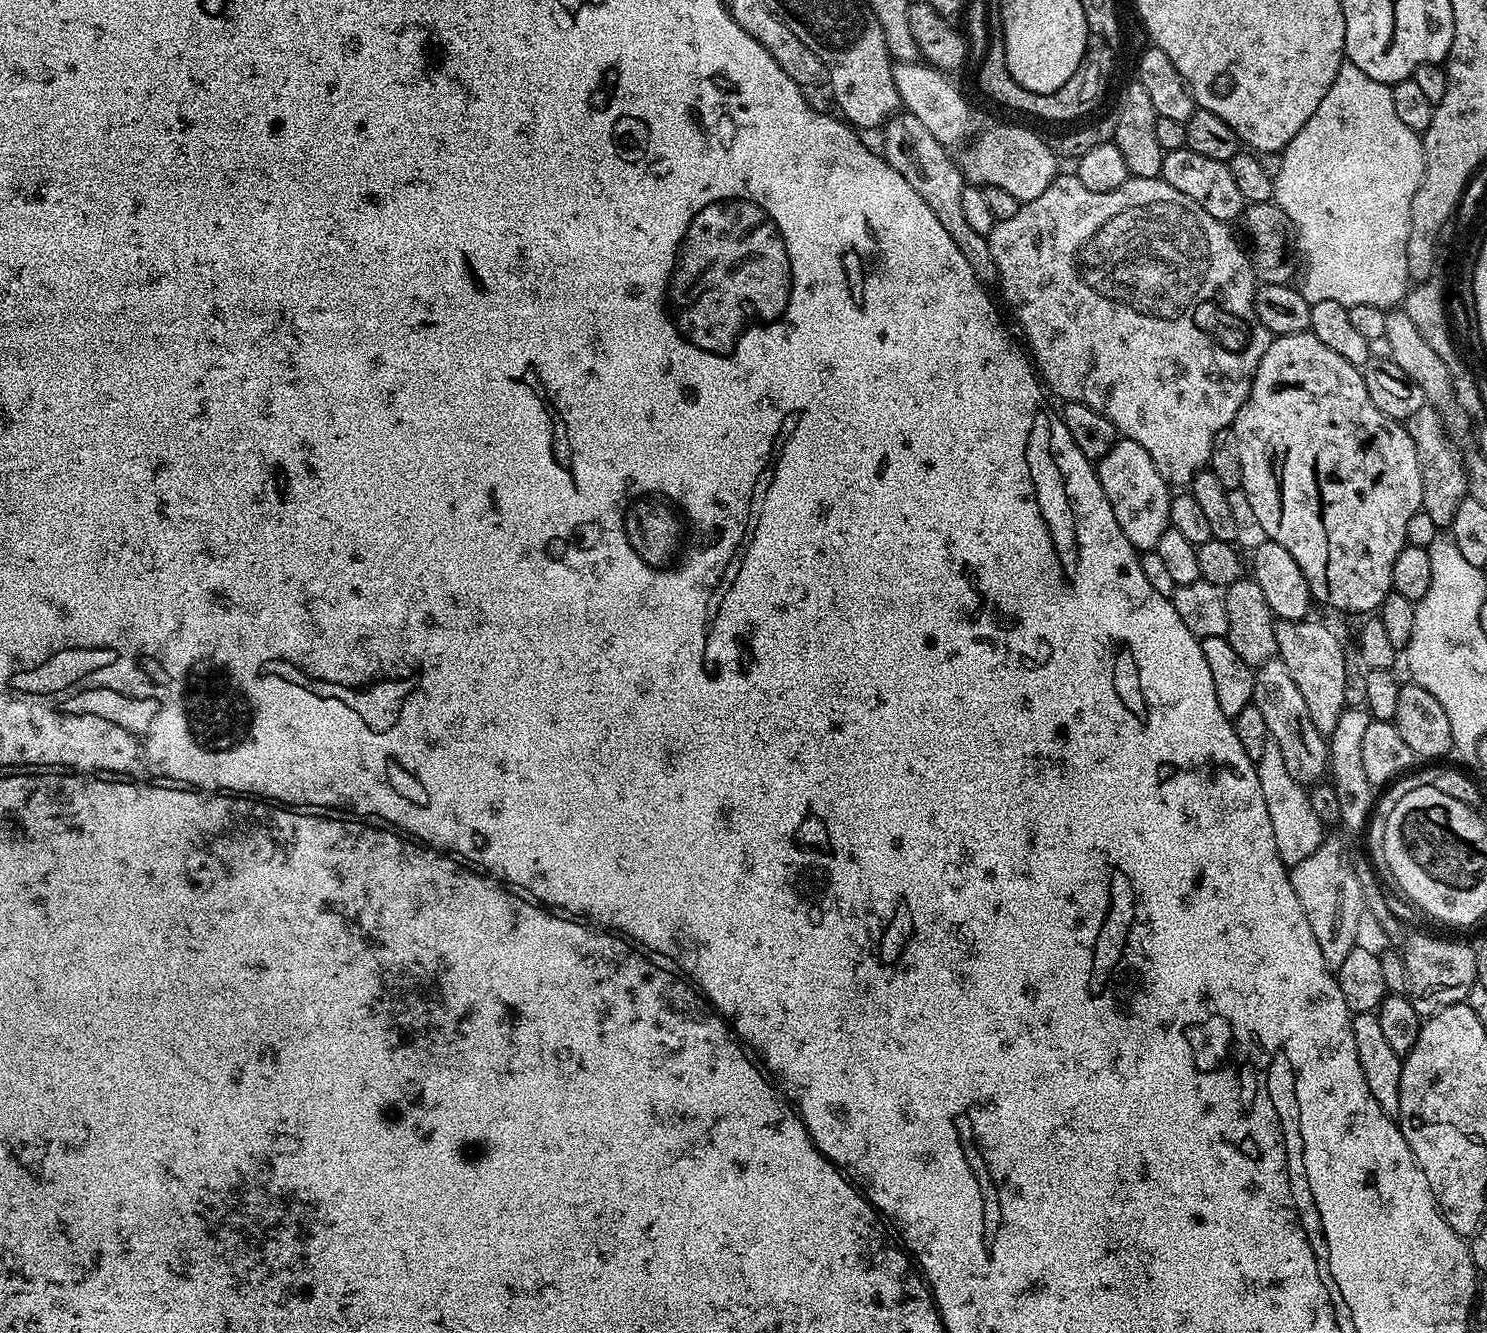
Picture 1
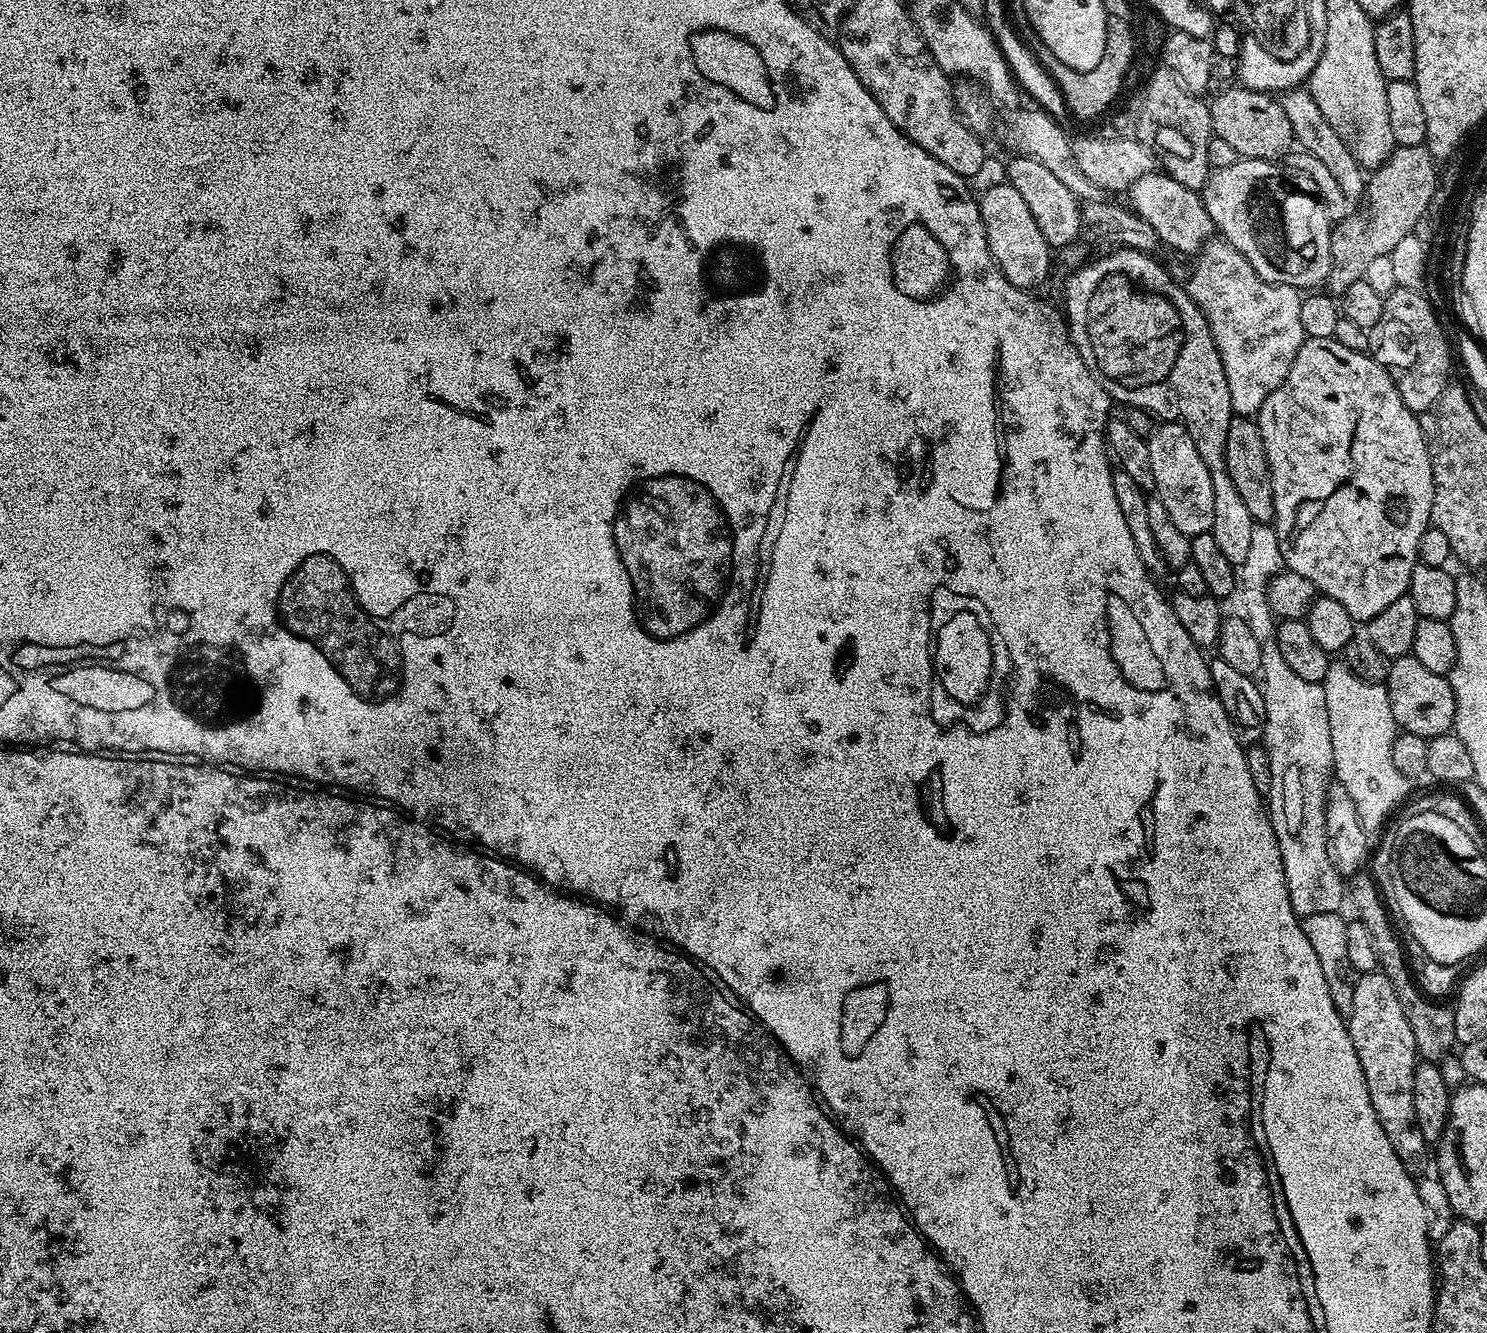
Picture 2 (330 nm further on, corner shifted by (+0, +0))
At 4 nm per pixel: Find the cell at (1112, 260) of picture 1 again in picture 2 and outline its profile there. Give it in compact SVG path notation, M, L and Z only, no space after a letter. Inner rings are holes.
M1220 238L1203 245L1195 260L1196 269L1189 274L1186 283L1188 297L1200 307L1212 332L1226 370L1233 413L1255 417L1262 402L1266 402L1266 398L1282 386L1286 374L1290 374L1294 354L1298 354L1306 339L1302 314L1298 311L1301 293L1285 284L1266 282L1238 250Z

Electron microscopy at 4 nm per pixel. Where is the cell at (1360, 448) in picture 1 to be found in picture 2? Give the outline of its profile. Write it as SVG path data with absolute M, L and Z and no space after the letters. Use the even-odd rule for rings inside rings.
M1307 338L1298 350L1298 354L1294 354L1294 366L1290 366L1290 374L1286 374L1282 386L1278 386L1278 390L1274 390L1270 398L1262 402L1258 423L1262 442L1266 446L1266 458L1274 486L1274 514L1276 515L1274 527L1278 546L1282 550L1284 568L1289 572L1302 574L1302 578L1310 578L1317 593L1334 598L1334 602L1342 602L1342 606L1346 606L1352 620L1367 622L1374 619L1378 614L1382 614L1382 610L1386 610L1386 606L1390 606L1390 602L1394 602L1394 598L1407 593L1410 574L1418 562L1418 542L1422 542L1422 534L1430 527L1432 519L1434 498L1432 467L1417 413L1411 412L1406 402L1402 402L1386 370L1378 366L1378 362L1372 359L1368 352L1346 350L1342 342L1332 338Z

